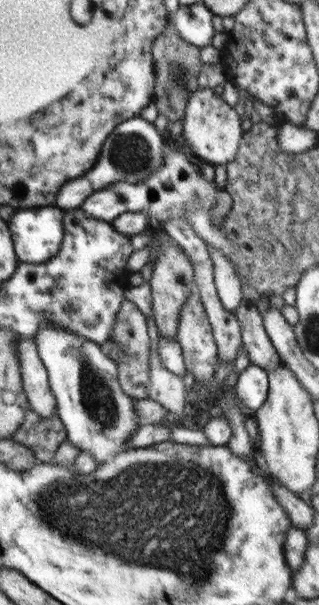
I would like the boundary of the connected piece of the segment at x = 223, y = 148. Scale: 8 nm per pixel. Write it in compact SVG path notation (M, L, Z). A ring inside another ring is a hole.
M214 89L195 90L186 103L182 135L193 153L214 167L238 160L239 147L247 124Z

